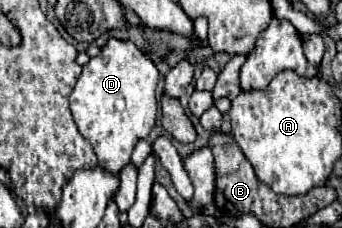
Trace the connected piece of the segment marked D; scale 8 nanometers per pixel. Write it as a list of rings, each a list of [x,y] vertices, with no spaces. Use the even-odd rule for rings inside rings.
[[[109,38],[103,44],[99,56],[91,58],[83,66],[83,72],[71,92],[71,112],[77,122],[79,132],[91,142],[91,146],[97,154],[99,166],[103,170],[107,170],[111,174],[119,174],[119,170],[131,162],[131,152],[133,152],[135,144],[141,138],[147,138],[147,134],[151,132],[151,128],[155,124],[155,112],[157,112],[157,100],[155,100],[157,80],[159,80],[159,72],[157,72],[153,60],[129,40]]]

